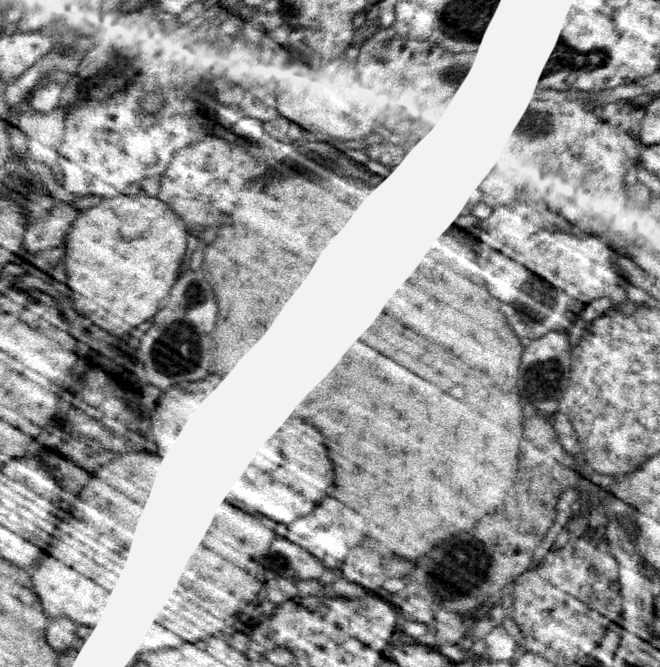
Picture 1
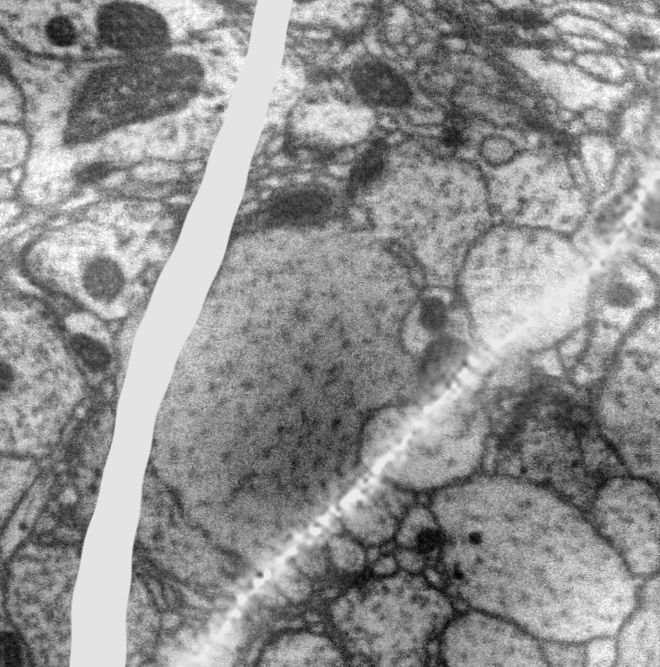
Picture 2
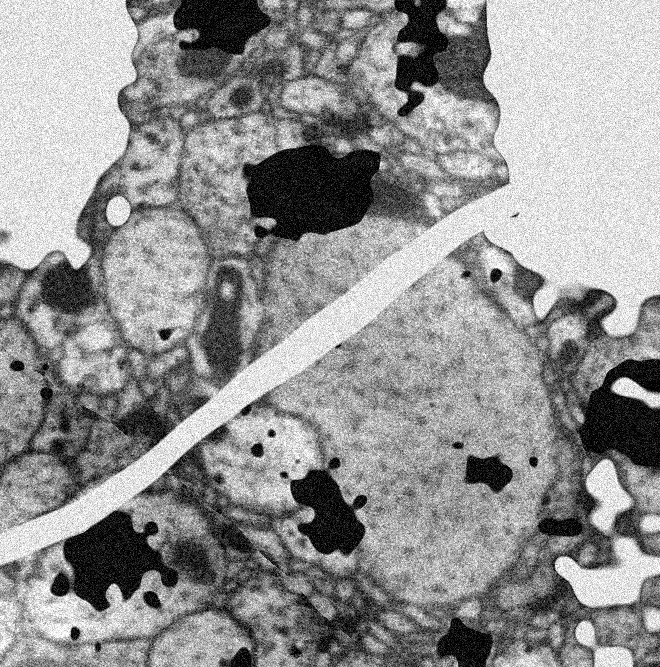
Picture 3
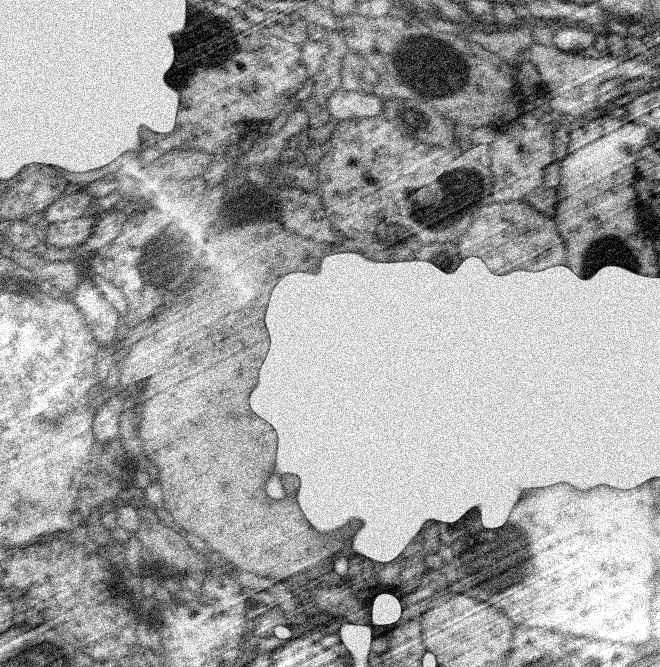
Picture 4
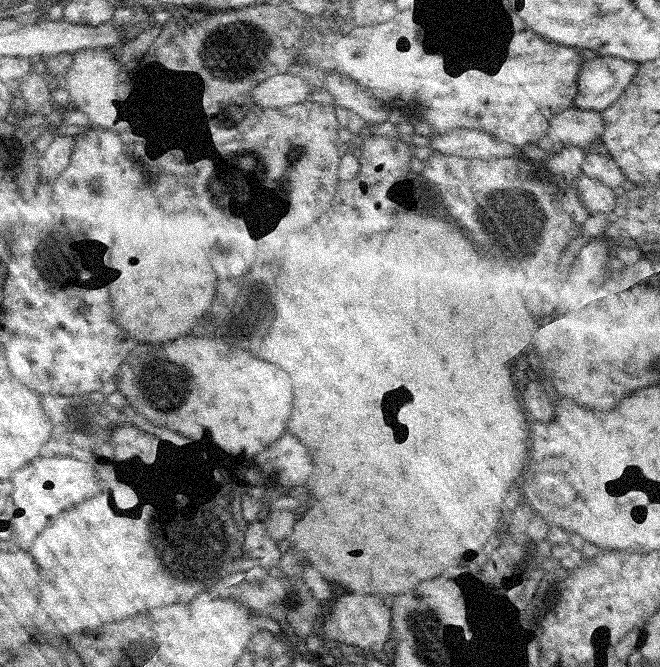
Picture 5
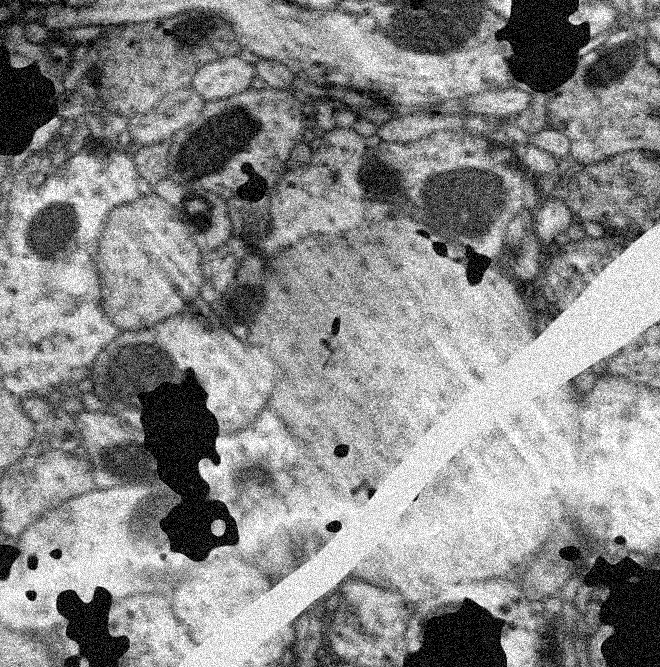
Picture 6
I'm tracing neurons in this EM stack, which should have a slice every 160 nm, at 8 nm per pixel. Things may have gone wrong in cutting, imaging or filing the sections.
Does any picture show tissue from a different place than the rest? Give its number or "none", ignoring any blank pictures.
none

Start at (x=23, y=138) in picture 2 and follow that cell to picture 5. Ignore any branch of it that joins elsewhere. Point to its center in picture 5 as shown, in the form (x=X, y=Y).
(x=575, y=126)

